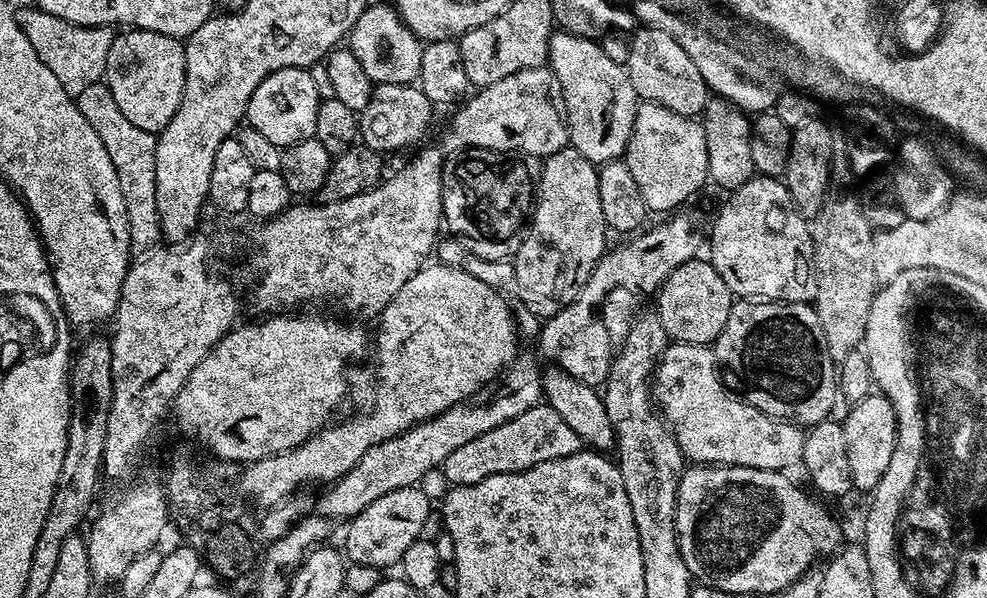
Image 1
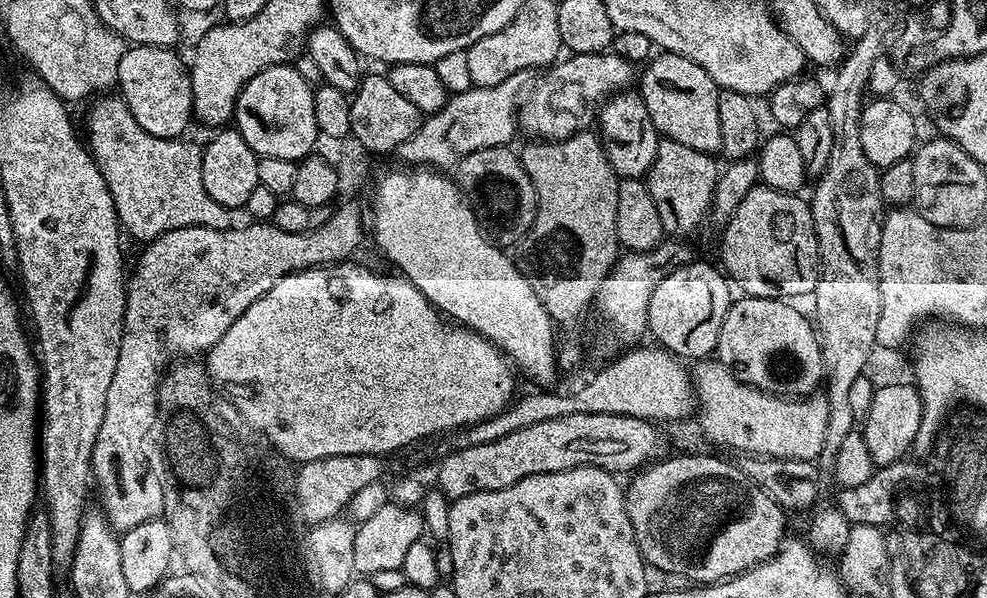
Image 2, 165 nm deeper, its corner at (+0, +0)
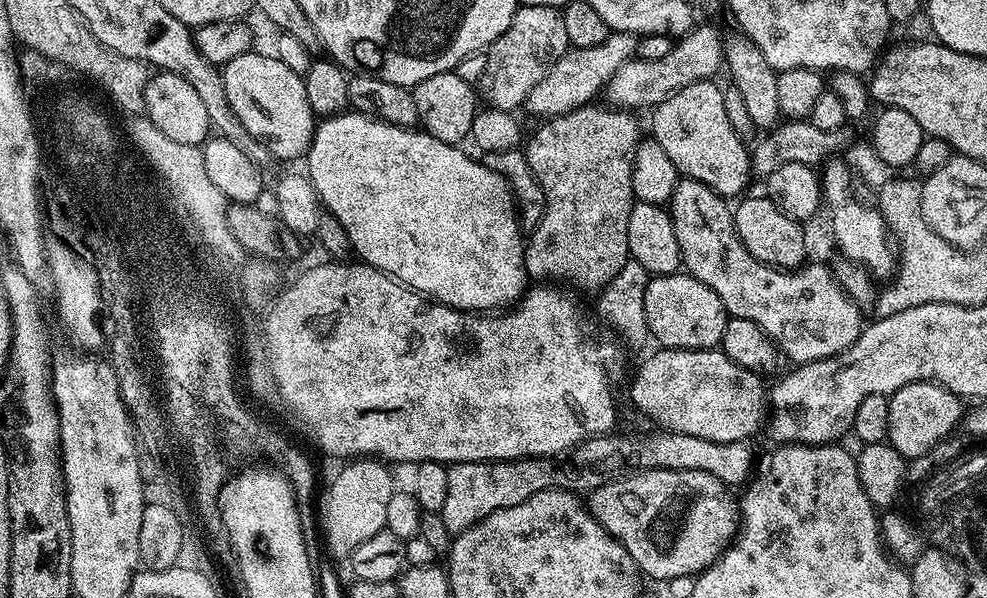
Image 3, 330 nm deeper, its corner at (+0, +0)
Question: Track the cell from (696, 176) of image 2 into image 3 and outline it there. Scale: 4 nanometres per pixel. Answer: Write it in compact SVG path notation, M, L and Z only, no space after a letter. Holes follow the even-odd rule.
M680 178L676 181L676 189L672 191L670 215L674 226L674 238L678 242L678 250L683 267L688 275L698 278L718 298L722 298L722 306L729 317L737 316L754 322L762 331L776 342L776 347L793 360L793 365L809 364L827 356L836 356L845 352L861 334L861 307L841 287L836 279L835 271L824 264L801 266L795 270L781 270L763 264L738 238L733 209L728 208L729 201L719 196L710 186L697 180Z

